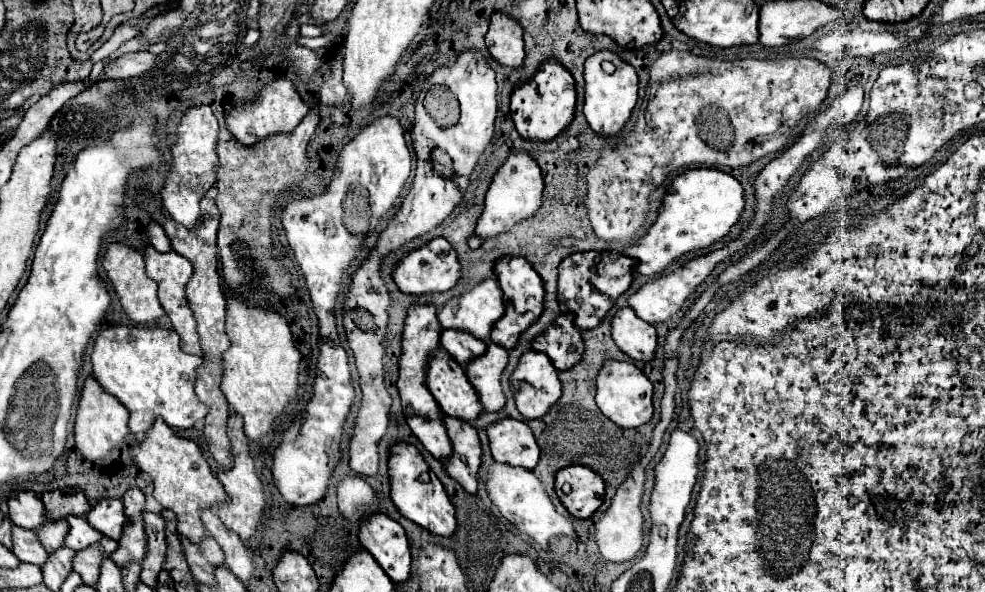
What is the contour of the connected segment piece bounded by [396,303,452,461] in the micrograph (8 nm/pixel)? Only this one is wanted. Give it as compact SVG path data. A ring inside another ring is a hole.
M412 305L408 309L406 321L404 321L404 333L402 333L402 355L398 361L400 367L400 377L398 377L398 393L402 399L402 409L406 415L406 421L410 425L410 429L414 431L414 435L420 439L420 443L440 461L444 461L450 451L452 445L448 441L446 429L442 427L442 413L438 403L434 401L434 397L430 395L428 387L426 387L426 365L428 365L428 357L432 353L432 349L440 347L440 333L442 329L438 327L438 319L436 319L436 307L434 305Z

